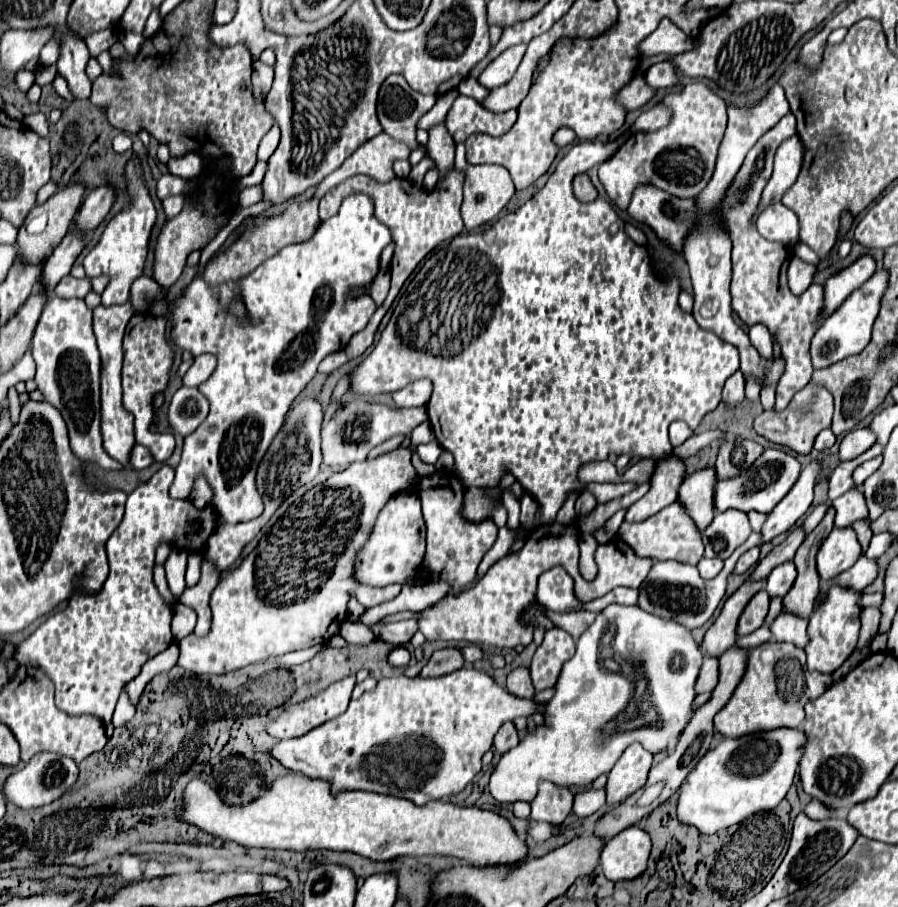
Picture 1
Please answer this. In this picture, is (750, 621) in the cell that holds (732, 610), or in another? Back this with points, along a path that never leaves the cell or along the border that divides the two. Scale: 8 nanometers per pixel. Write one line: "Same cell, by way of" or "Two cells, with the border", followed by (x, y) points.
Two cells, with the border (737, 638), (737, 626), (746, 605), (748, 605), (750, 599), (756, 593), (765, 588)

